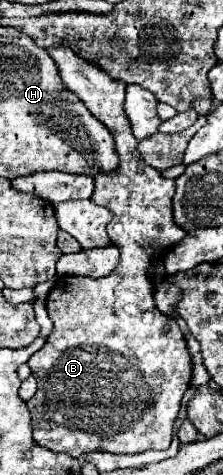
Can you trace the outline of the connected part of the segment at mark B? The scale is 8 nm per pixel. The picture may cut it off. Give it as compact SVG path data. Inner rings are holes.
M49 49L49 55L55 59L57 67L59 67L59 73L61 73L61 79L63 83L77 95L81 97L81 101L85 103L85 107L91 111L93 117L97 117L113 135L115 139L115 151L119 155L119 165L115 171L111 173L99 173L95 177L95 183L97 183L97 191L93 193L91 201L97 203L97 205L103 205L103 207L109 207L115 215L113 215L113 221L109 223L107 227L107 233L111 237L111 243L121 251L121 261L117 263L117 267L111 271L111 275L107 277L101 277L101 279L87 279L87 277L59 277L55 281L55 287L49 291L47 295L47 311L49 311L49 317L51 321L55 323L51 335L47 337L45 345L27 361L27 365L31 367L33 375L37 375L37 383L39 383L39 389L37 393L27 401L27 407L31 411L31 425L33 425L33 439L37 445L41 447L47 447L51 451L63 451L71 457L81 457L85 453L91 453L91 451L109 451L109 453L129 453L129 455L135 455L135 453L143 453L147 449L169 449L171 445L171 437L173 437L173 423L177 419L177 411L181 407L181 399L185 395L185 391L189 389L189 381L191 381L191 359L189 359L189 351L185 347L185 339L183 339L183 333L179 329L179 325L173 321L173 325L169 325L169 319L165 315L161 315L161 311L157 311L157 307L153 307L153 281L149 279L149 265L157 261L157 257L161 257L161 247L169 247L169 243L179 243L183 237L185 237L185 231L173 221L173 195L175 195L175 181L173 179L163 179L161 173L153 167L149 167L147 163L143 163L141 155L137 153L137 139L133 137L131 133L131 125L129 121L125 119L125 111L123 111L123 97L125 97L125 83L117 83L115 79L109 79L109 75L105 75L105 71L93 67L91 63L85 63L85 59L77 57L73 51L69 49ZM163 325L169 325L169 331L163 333Z

